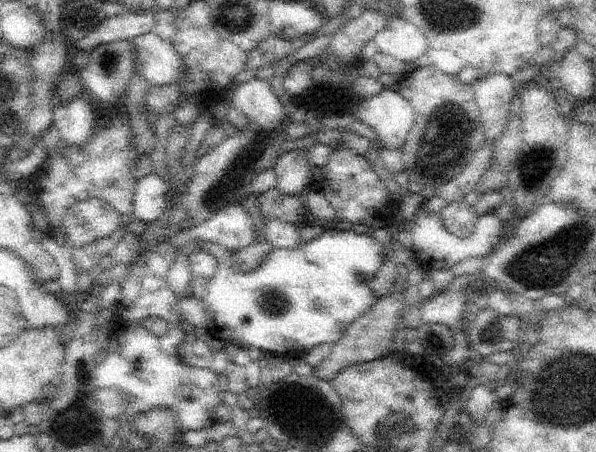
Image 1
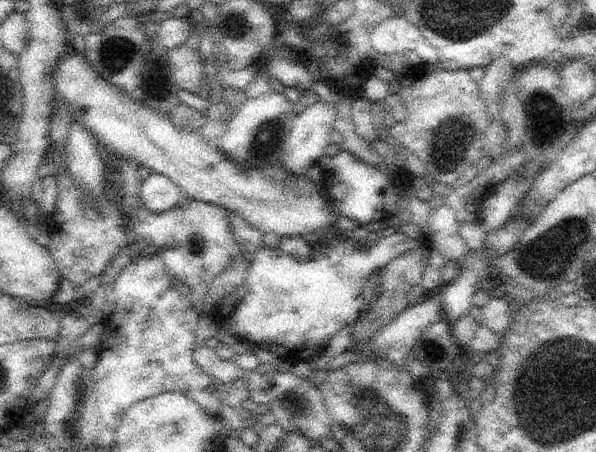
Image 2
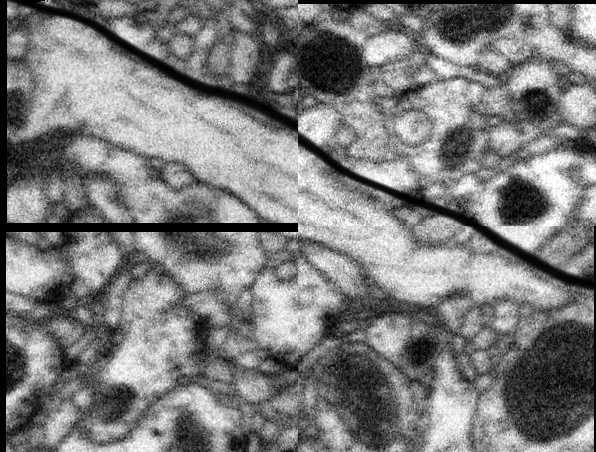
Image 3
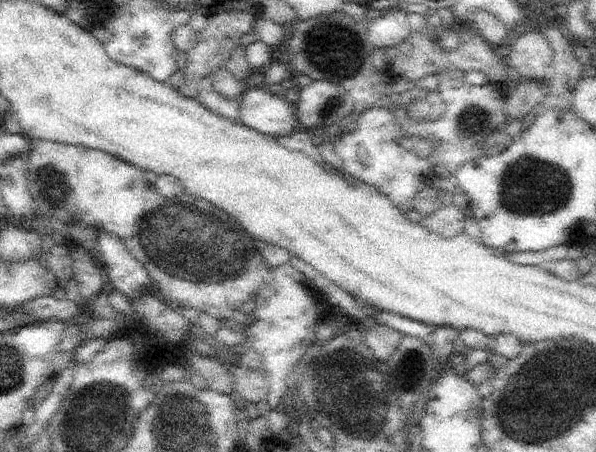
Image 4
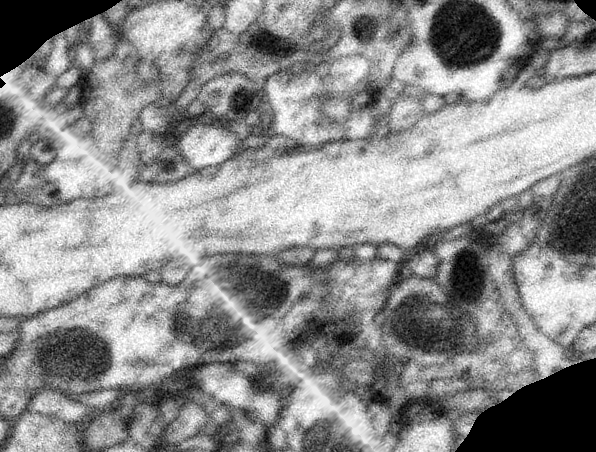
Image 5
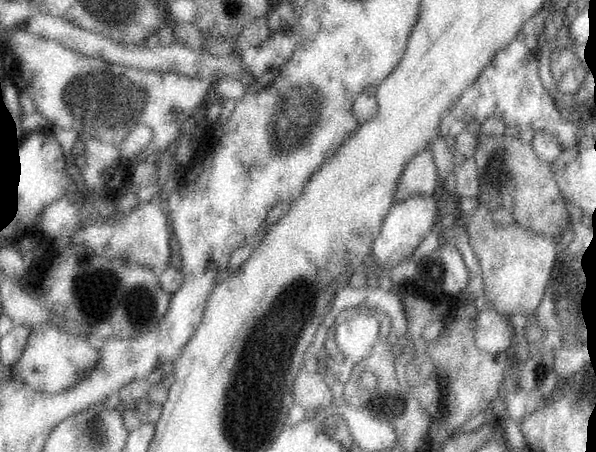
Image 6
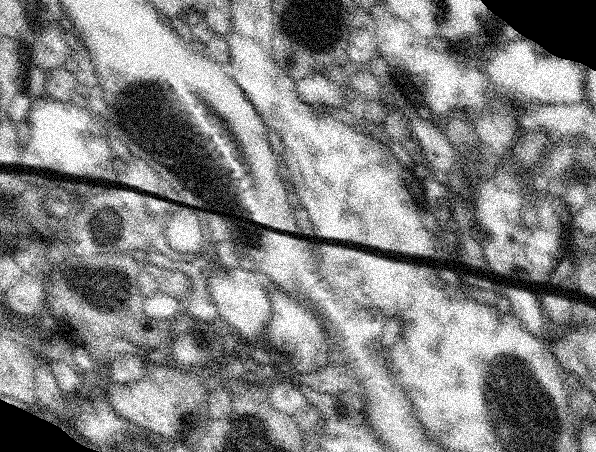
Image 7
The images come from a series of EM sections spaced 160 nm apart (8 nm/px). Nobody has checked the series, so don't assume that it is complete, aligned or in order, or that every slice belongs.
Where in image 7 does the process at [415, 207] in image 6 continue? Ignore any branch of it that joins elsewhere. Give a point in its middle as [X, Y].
[240, 300]

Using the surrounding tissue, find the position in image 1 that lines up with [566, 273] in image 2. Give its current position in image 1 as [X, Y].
[566, 273]

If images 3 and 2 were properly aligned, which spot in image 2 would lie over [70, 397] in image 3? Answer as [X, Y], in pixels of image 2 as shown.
[62, 398]

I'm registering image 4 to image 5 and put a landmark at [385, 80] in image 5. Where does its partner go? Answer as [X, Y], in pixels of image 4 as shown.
[457, 171]

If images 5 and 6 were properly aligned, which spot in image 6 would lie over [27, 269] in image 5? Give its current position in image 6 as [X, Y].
[461, 1]

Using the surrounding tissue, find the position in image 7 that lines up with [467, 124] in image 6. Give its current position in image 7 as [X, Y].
[322, 420]

